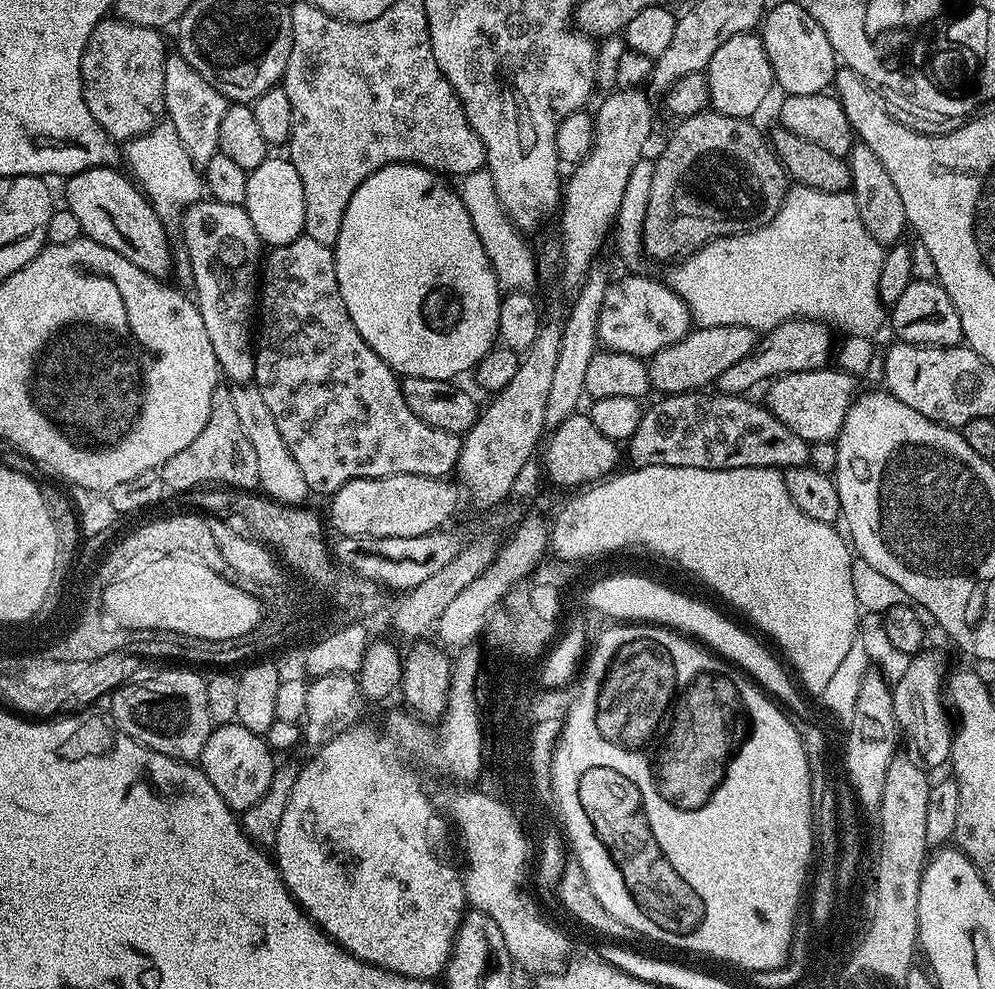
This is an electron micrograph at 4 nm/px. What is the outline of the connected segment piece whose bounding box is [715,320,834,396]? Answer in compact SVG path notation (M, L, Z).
M819 320L782 322L777 328L763 333L755 350L746 358L742 358L742 362L723 372L716 380L715 387L725 396L742 396L751 393L750 390L755 384L763 385L775 380L777 376L785 376L787 372L805 372L825 367L829 363L828 355L831 357L834 352L831 335L833 336L833 333L828 325L820 323Z

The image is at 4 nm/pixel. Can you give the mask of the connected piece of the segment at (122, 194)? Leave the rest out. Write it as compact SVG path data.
M119 167L91 168L67 177L63 203L78 218L81 233L87 239L98 242L114 254L122 254L126 262L134 262L138 270L146 270L151 276L167 277L174 268L172 244L168 232L155 212L153 201L144 195L120 173Z

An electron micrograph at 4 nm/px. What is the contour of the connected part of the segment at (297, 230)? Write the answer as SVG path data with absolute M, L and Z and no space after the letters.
M269 155L268 159L262 162L262 166L248 172L246 198L242 205L248 212L250 222L254 222L254 230L258 230L261 241L272 248L289 244L303 236L306 218L302 178L298 178L298 170L294 170L292 161L280 156Z

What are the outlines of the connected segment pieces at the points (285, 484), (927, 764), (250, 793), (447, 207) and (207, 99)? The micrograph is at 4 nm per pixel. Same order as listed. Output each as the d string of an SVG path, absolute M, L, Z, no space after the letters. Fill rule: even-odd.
M236 386L232 388L232 397L238 422L242 425L246 438L250 438L250 447L253 448L258 461L259 491L283 504L303 505L307 501L304 499L309 499L310 496L306 477L303 476L298 462L294 462L294 454L286 450L286 442L282 442L282 434L270 414L270 409L266 407L262 394L255 386Z
M925 650L911 657L906 674L894 682L892 697L897 729L902 733L903 739L905 736L912 740L916 747L915 755L922 761L923 767L928 770L940 768L943 764L945 767L950 760L954 728L946 707L946 667L944 668L943 654Z
M233 722L213 727L210 738L206 738L206 746L202 746L198 766L232 809L243 810L254 806L262 794L266 794L274 771L272 759L274 753L261 733Z
M387 164L374 174L370 174L354 190L354 198L350 198L350 206L346 206L346 214L342 218L342 230L338 230L338 242L334 246L336 253L336 273L338 274L338 290L342 294L342 302L346 302L346 310L364 341L382 358L397 377L413 376L414 378L434 378L435 380L455 381L463 372L471 373L491 348L497 347L500 331L498 330L498 310L502 289L494 270L490 266L490 258L486 258L486 250L482 250L482 242L474 230L474 222L470 222L470 214L466 214L466 206L462 206L462 198L455 187L448 184L443 175L431 172L417 164Z
M169 54L166 58L166 86L164 87L164 110L167 119L178 130L178 138L182 146L186 146L186 154L195 162L197 169L202 170L210 158L220 151L218 129L222 126L222 118L226 114L229 101L190 62L186 62L179 54Z

